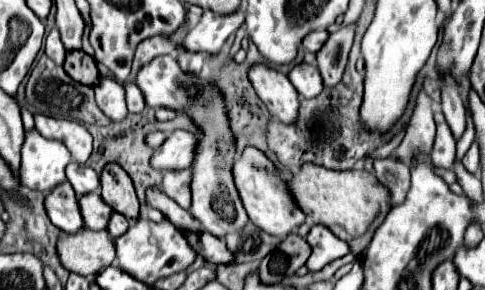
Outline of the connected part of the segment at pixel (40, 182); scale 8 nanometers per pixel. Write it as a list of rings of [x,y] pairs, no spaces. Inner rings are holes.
[[[38,131],[26,133],[22,145],[20,181],[24,187],[50,193],[66,181],[66,167],[72,161],[66,145],[54,139],[44,139]]]

